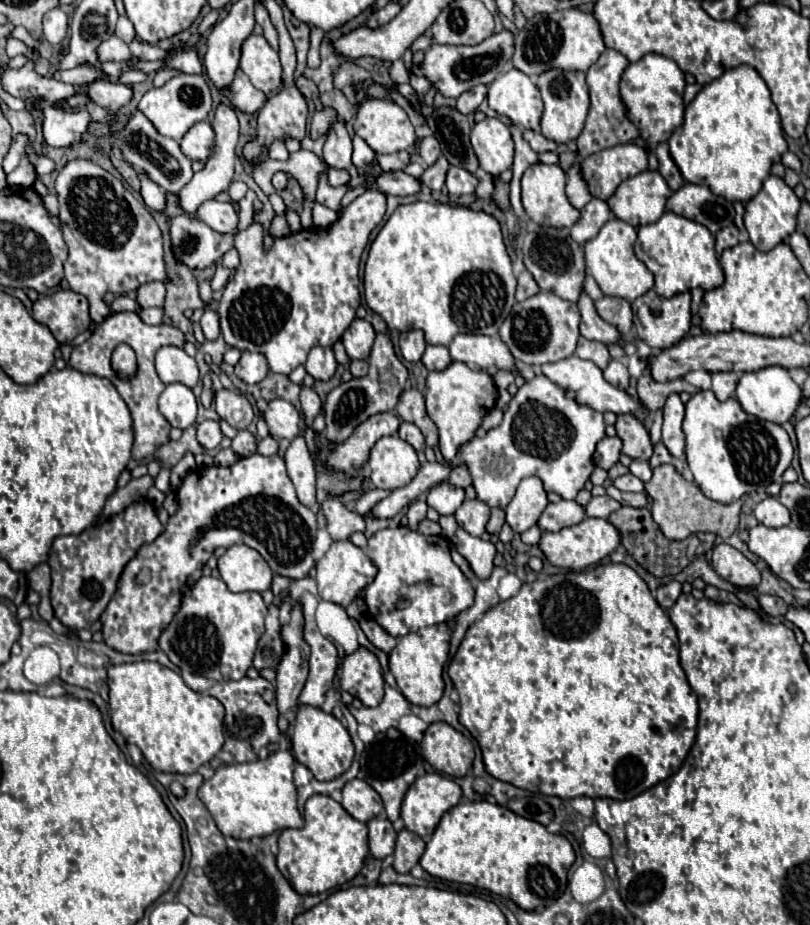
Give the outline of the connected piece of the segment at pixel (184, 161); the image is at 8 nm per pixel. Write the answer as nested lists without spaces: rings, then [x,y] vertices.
[[[135,110],[119,130],[109,130],[105,134],[105,142],[109,144],[109,148],[119,150],[121,158],[127,164],[131,164],[135,170],[143,170],[155,184],[159,184],[169,194],[177,194],[193,178],[191,160],[181,152],[179,144],[173,138],[161,136],[143,112]]]

